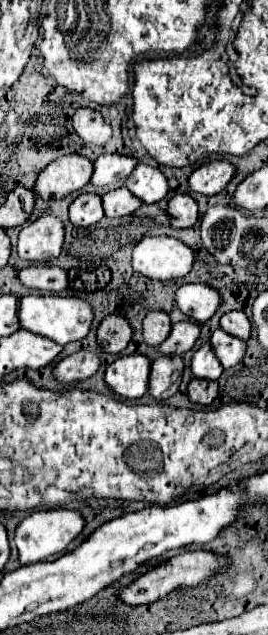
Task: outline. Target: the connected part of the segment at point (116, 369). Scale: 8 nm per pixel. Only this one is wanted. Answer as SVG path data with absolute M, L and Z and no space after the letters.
M127 354L107 366L105 382L125 398L141 398L149 388L151 360L145 354Z

